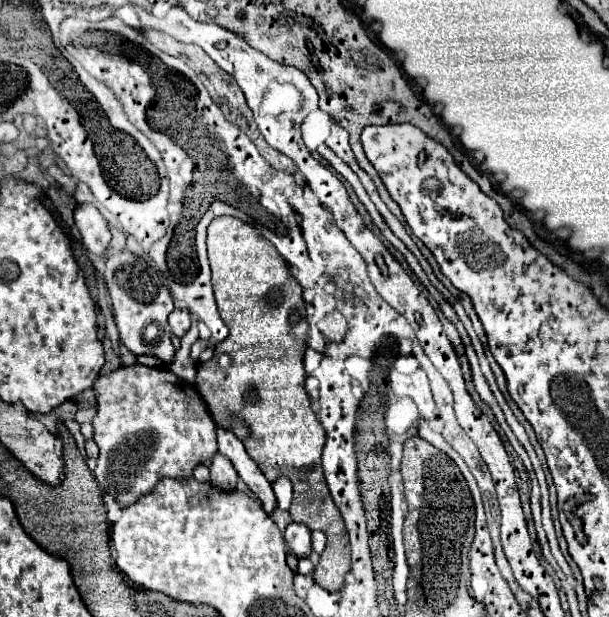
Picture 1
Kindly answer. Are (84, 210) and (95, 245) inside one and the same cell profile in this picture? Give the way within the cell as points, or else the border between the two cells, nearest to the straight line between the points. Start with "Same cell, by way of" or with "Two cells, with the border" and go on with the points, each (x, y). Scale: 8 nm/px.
Same cell, by way of (84, 229)

